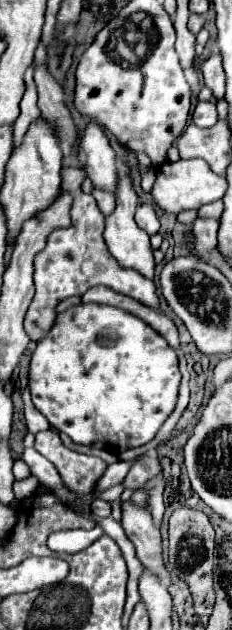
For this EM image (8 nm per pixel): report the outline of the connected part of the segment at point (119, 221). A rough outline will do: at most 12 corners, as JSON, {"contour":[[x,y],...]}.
{"contour":[[122,166],[104,240],[122,268],[154,278],[150,236],[134,222],[138,196]]}

